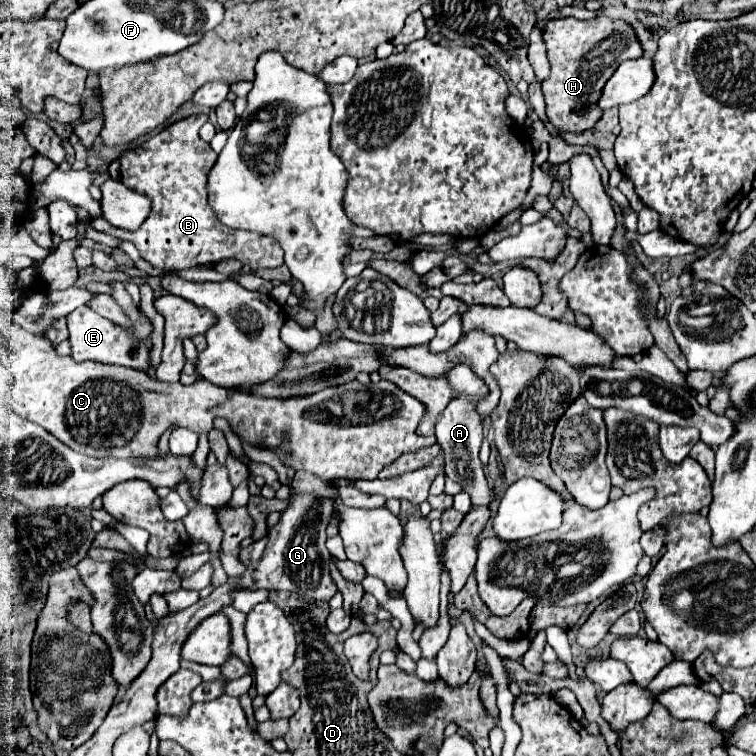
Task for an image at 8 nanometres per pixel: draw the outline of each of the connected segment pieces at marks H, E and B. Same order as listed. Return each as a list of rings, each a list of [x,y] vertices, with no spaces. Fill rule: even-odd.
[[[573,17],[553,19],[543,29],[543,41],[551,61],[551,73],[543,81],[547,117],[561,133],[583,133],[595,127],[603,111],[597,107],[601,87],[613,75],[619,63],[641,57],[643,47],[627,21],[597,17],[593,23]],[[575,25],[575,41],[573,41]],[[581,25],[581,27],[579,27]]]
[[[79,307],[71,315],[67,315],[69,321],[69,341],[73,345],[73,359],[75,361],[99,361],[99,363],[113,363],[123,365],[131,369],[139,369],[149,373],[149,351],[151,351],[151,339],[139,339],[137,335],[129,333],[127,329],[111,323],[109,319],[97,315],[91,307]]]
[[[191,115],[181,119],[161,133],[149,139],[149,147],[145,145],[129,145],[133,149],[125,149],[119,157],[121,163],[121,181],[153,199],[153,209],[149,219],[135,233],[111,227],[103,217],[91,221],[91,227],[103,233],[109,233],[117,239],[131,241],[141,257],[149,261],[153,267],[179,271],[207,263],[219,263],[221,259],[233,257],[251,269],[261,267],[281,267],[283,251],[277,239],[257,235],[251,231],[229,229],[221,225],[215,211],[207,203],[207,173],[217,161],[217,153],[199,137],[199,129],[205,125],[207,115]]]

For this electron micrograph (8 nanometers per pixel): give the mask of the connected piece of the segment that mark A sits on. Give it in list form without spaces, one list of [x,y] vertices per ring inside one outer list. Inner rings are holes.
[[[465,365],[453,367],[453,371],[449,371],[449,375],[447,375],[447,381],[455,387],[459,397],[447,405],[445,413],[441,415],[441,419],[437,421],[437,427],[435,427],[437,441],[445,451],[445,463],[447,463],[445,475],[461,485],[461,489],[471,497],[473,507],[481,507],[481,505],[489,507],[495,501],[495,491],[489,487],[485,471],[483,471],[483,463],[479,461],[483,427],[481,427],[481,419],[475,409],[477,401],[483,395],[487,395],[487,385],[471,371],[471,367],[465,367]]]

